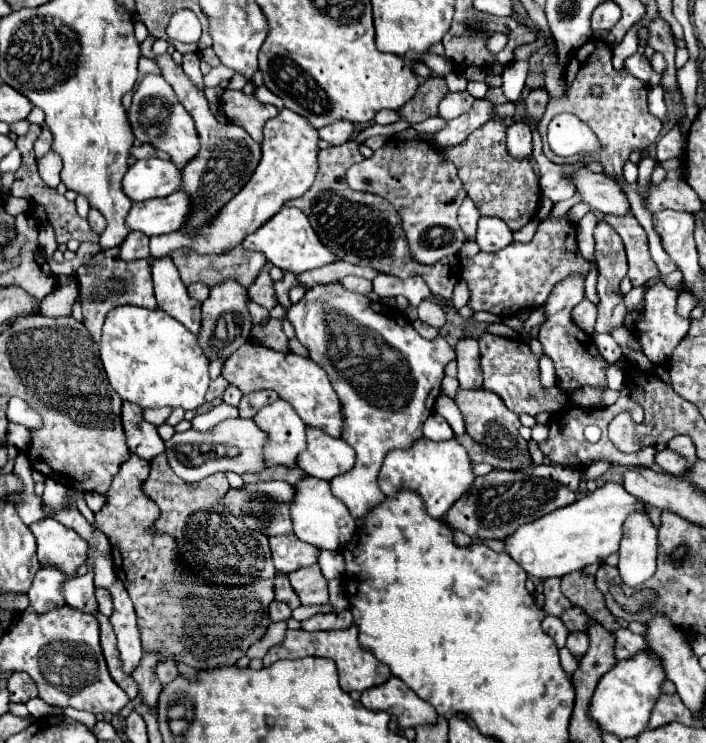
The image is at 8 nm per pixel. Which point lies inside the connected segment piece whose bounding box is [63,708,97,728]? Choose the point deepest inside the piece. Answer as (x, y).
(85, 718)

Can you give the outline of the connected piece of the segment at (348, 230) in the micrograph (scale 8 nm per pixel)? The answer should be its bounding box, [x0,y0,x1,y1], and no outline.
[287,142,459,300]

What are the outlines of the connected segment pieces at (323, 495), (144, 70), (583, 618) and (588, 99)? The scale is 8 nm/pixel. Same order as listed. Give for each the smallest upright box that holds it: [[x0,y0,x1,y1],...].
[[289,476,357,550],[134,58,161,88],[559,606,591,632],[539,40,661,176]]

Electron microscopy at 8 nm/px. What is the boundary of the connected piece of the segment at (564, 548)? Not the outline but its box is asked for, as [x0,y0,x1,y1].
[503,484,643,580]

